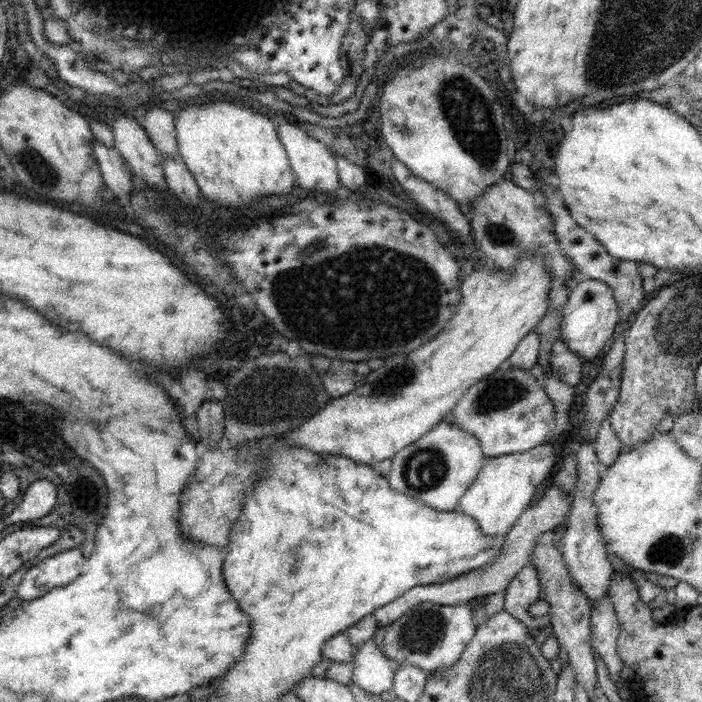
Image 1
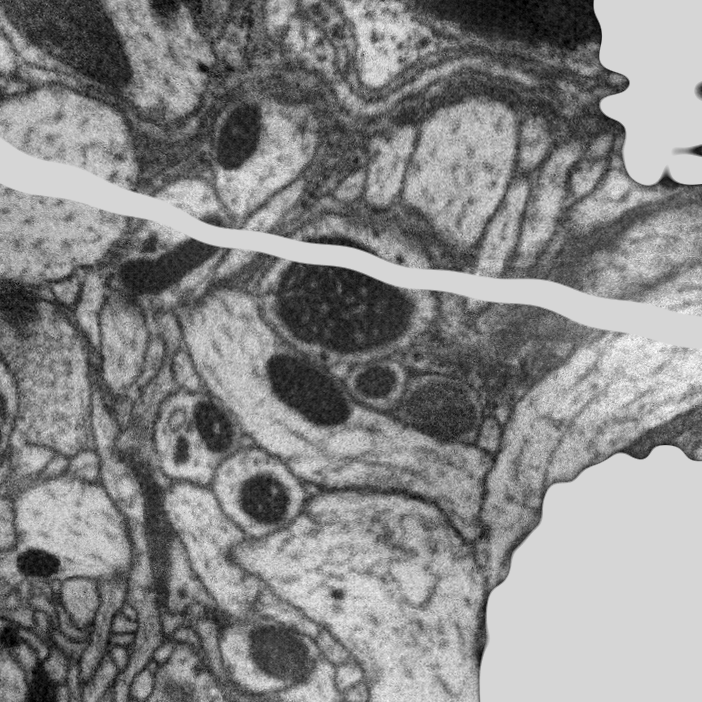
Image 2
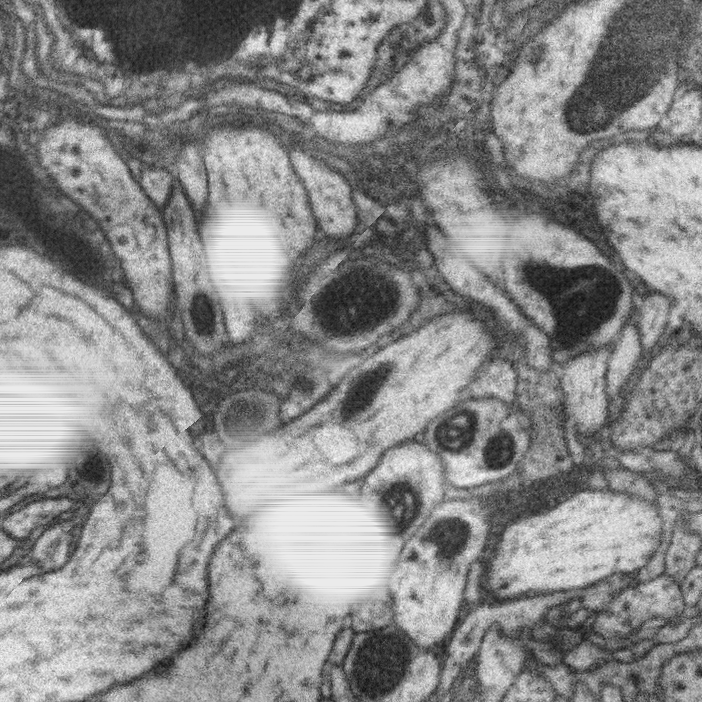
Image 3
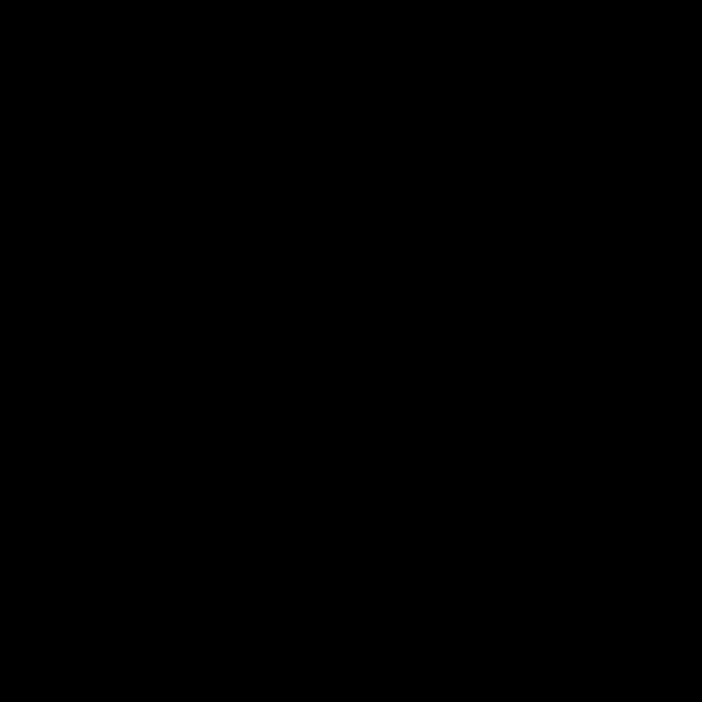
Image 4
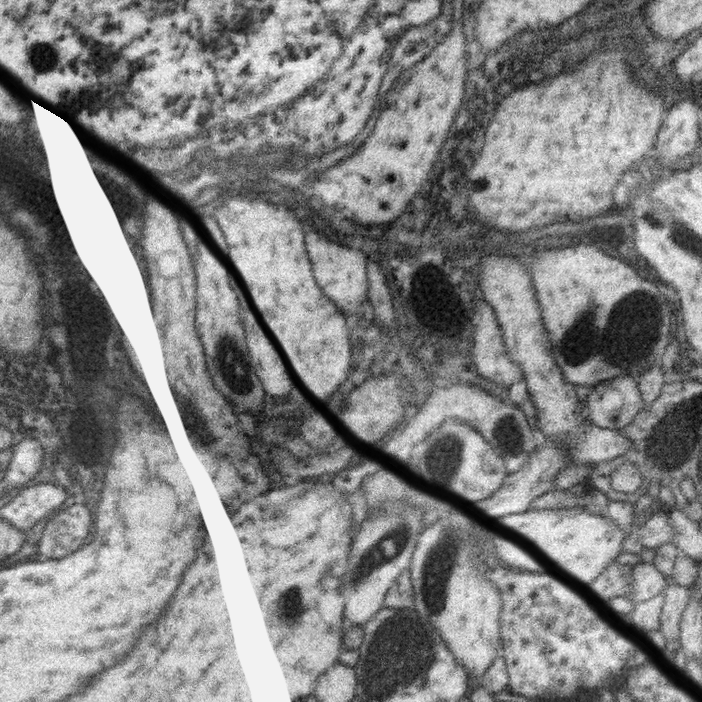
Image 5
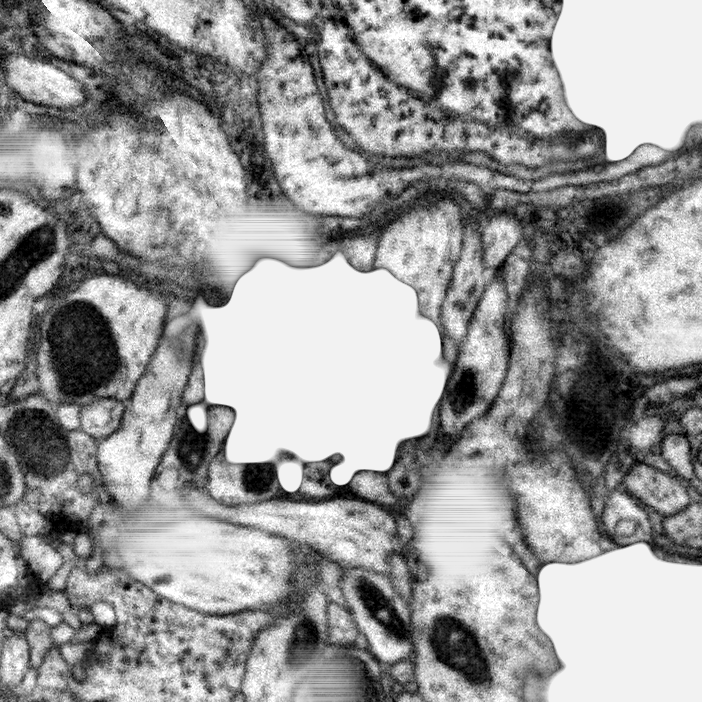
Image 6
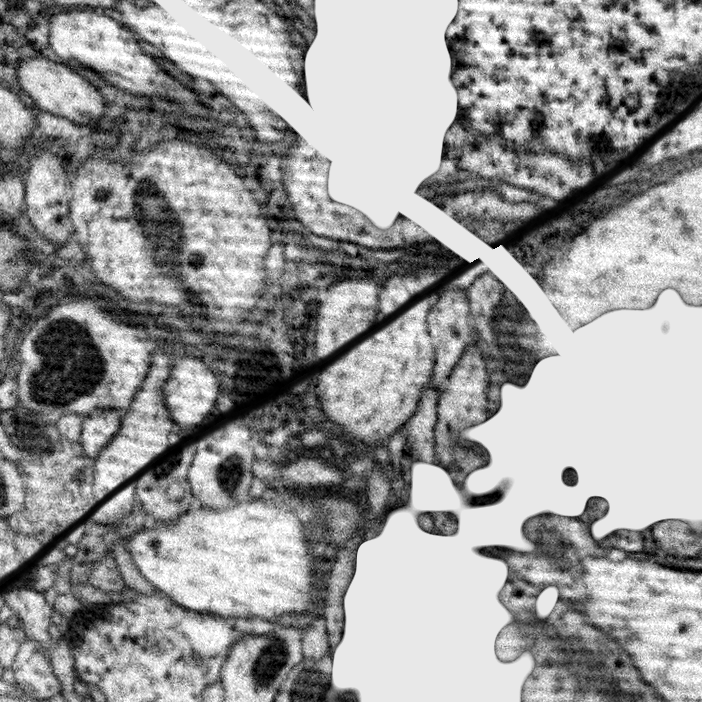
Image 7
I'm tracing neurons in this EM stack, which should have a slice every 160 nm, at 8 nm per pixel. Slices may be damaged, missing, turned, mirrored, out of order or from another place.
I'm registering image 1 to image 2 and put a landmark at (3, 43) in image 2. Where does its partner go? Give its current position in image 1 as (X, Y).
(692, 69)

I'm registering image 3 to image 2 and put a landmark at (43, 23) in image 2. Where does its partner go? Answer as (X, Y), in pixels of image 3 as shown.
(647, 74)

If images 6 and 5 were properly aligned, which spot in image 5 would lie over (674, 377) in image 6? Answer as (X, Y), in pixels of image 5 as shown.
(16, 384)

